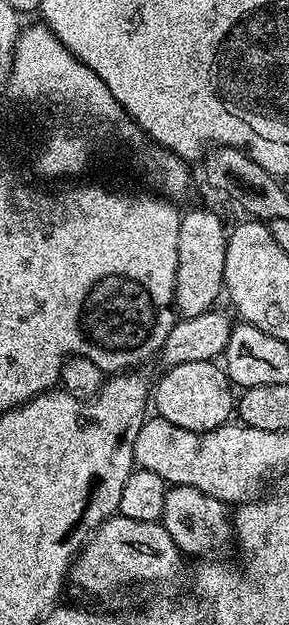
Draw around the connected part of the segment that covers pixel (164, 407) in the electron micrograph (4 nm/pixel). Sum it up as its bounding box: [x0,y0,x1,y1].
[153,361,236,432]

